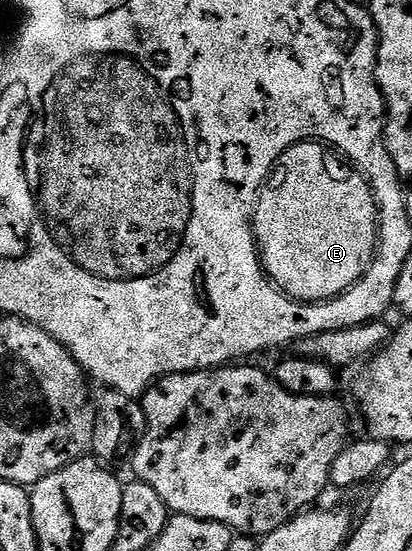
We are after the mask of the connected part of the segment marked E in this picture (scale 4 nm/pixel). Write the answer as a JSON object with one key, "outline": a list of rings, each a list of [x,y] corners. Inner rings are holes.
{"outline":[[[312,140],[309,142],[299,142],[297,145],[289,147],[279,158],[276,166],[260,186],[263,187],[257,190],[258,197],[256,197],[253,207],[253,229],[255,232],[255,245],[259,247],[259,260],[263,264],[263,269],[266,270],[268,278],[270,278],[283,293],[290,296],[290,298],[294,298],[297,302],[328,302],[329,299],[345,293],[353,284],[357,284],[357,280],[363,277],[365,271],[371,267],[371,261],[375,259],[375,243],[379,240],[377,194],[376,191],[372,190],[367,177],[359,173],[354,165],[344,161],[338,153],[328,149],[324,143],[318,140]],[[278,190],[283,193],[283,202],[277,203],[276,206],[270,206],[263,198],[273,197]]]}

